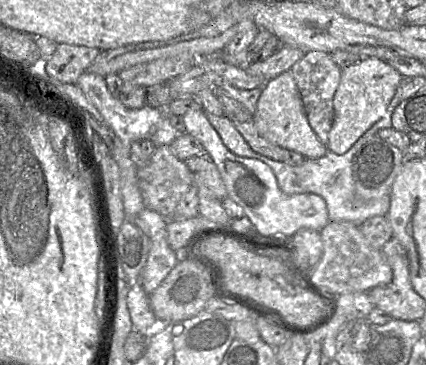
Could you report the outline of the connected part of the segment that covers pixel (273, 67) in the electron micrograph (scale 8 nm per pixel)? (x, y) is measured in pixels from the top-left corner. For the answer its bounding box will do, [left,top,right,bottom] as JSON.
[245,45,305,82]

